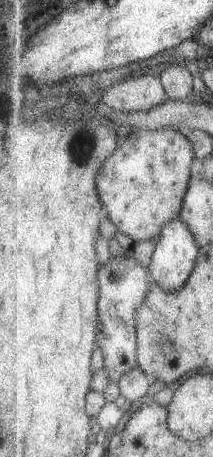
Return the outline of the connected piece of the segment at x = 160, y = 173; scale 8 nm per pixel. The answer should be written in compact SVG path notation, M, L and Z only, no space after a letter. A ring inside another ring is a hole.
M176 128L141 129L126 135L116 151L103 163L97 179L97 188L105 213L121 233L129 236L134 243L157 241L163 227L181 217L183 203L192 177L192 161L195 147L185 132Z

